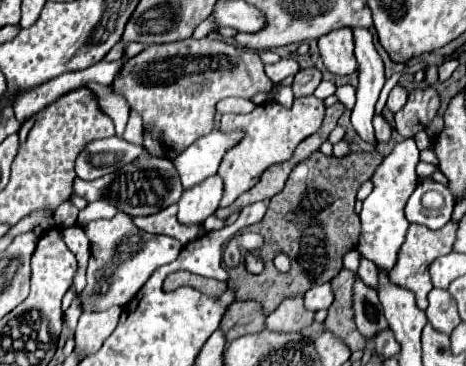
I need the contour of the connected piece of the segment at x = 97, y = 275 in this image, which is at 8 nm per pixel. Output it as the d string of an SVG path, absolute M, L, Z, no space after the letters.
M115 214L111 220L93 220L85 226L91 240L91 258L87 268L87 288L81 294L83 310L99 312L111 306L125 306L137 296L155 268L173 262L181 252L181 242L167 236L153 236L139 230L127 214Z

